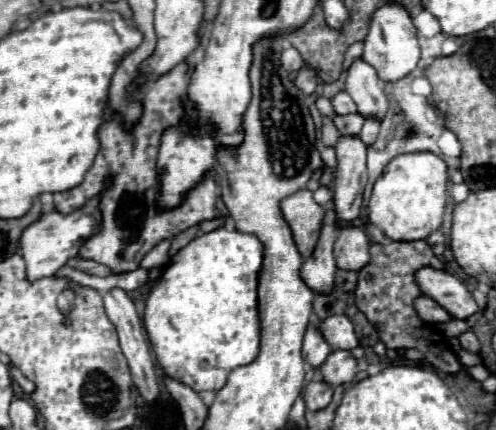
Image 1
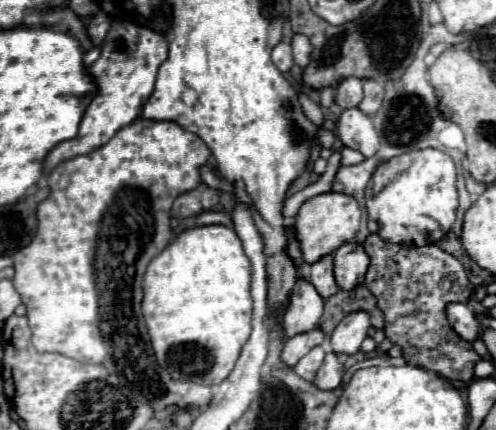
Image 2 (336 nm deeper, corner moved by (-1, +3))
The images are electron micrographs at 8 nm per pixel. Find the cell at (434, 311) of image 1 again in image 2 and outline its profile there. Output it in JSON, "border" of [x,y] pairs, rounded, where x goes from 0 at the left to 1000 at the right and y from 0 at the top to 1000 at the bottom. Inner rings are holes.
{"border":[[[915,705],[899,714],[899,737],[907,737],[911,765],[940,793],[956,793],[968,784],[968,751],[960,742],[960,728],[935,709],[935,705]]]}

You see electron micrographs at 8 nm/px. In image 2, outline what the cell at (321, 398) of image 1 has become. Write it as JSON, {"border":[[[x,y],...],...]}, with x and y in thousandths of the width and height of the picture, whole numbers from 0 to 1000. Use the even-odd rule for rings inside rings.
{"border":[[[661,821],[649,853],[641,858],[637,867],[637,881],[629,886],[641,905],[653,905],[653,909],[673,909],[685,900],[690,891],[690,872],[694,872],[694,853],[681,835],[677,821]]]}

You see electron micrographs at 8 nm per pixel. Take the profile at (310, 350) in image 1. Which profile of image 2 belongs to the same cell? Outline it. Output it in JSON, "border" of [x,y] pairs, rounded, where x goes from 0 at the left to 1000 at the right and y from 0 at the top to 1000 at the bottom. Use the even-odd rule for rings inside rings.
{"border":[[[633,807],[621,826],[613,826],[613,830],[593,849],[593,867],[605,872],[605,877],[617,881],[617,886],[629,886],[633,872],[637,872],[637,863],[645,858],[645,849],[649,849],[649,840],[653,840],[653,826],[657,826],[653,807]]]}

